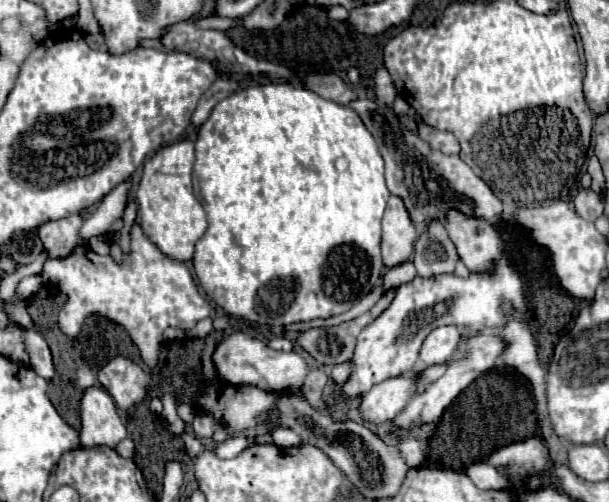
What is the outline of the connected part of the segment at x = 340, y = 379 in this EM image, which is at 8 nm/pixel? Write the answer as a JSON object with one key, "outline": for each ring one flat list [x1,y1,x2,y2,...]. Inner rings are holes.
{"outline":[[344,362,344,364,336,364,334,370,332,370,332,378,338,382,338,384,344,384,348,380,352,372,352,364,350,362]]}

